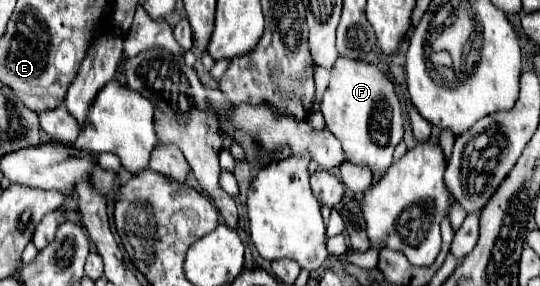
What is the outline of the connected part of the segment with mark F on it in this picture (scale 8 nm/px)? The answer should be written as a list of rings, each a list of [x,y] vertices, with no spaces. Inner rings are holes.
[[[338,58],[330,72],[330,86],[322,100],[328,130],[342,142],[350,162],[370,166],[374,178],[382,178],[392,164],[396,144],[402,140],[402,106],[392,82],[374,64]]]

